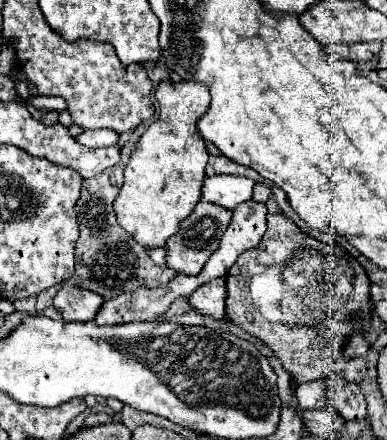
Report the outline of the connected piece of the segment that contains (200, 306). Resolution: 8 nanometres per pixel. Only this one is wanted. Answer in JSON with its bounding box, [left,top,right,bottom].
[189,278,225,318]

